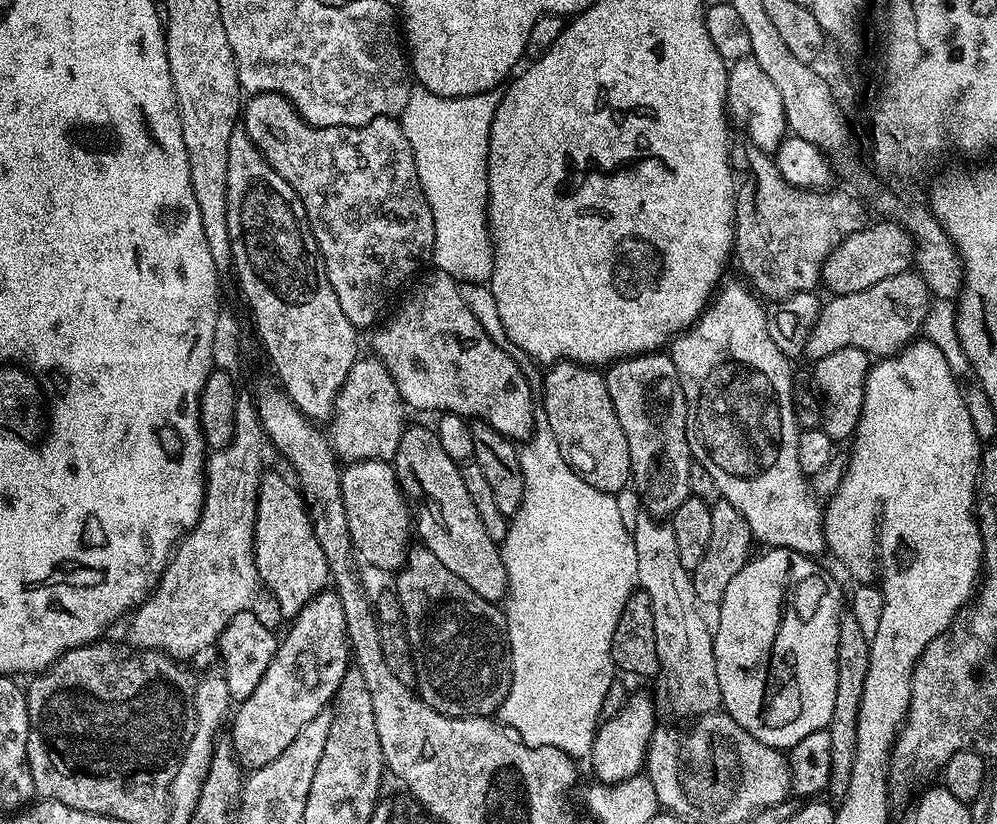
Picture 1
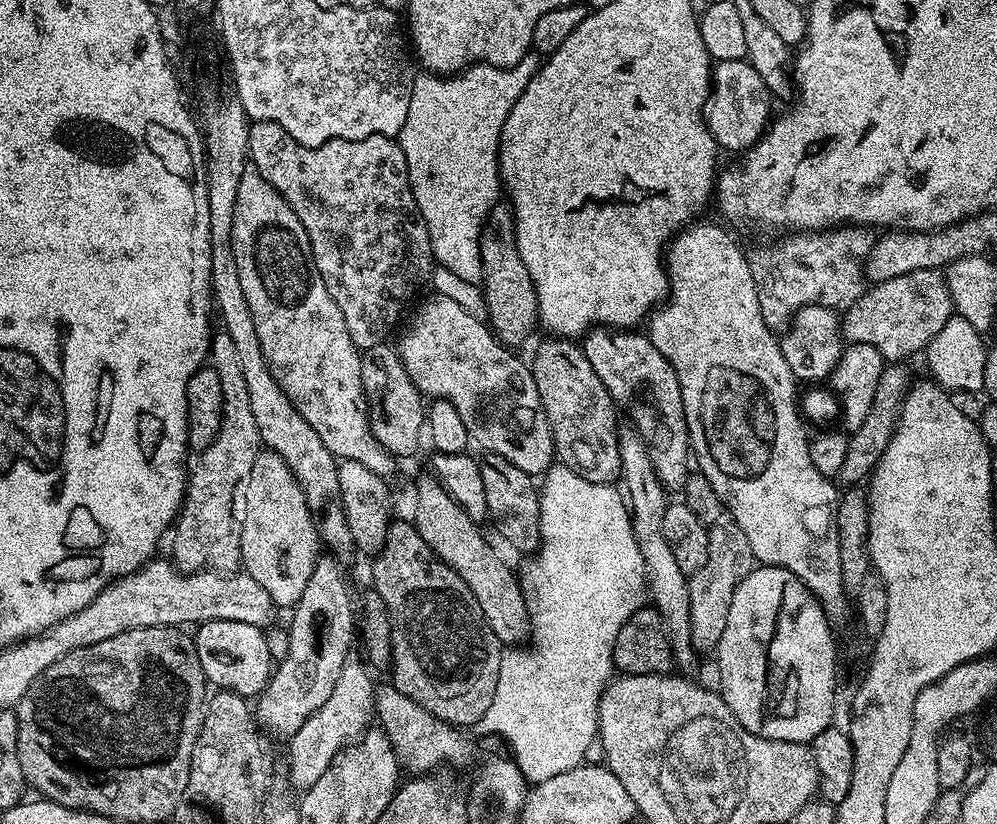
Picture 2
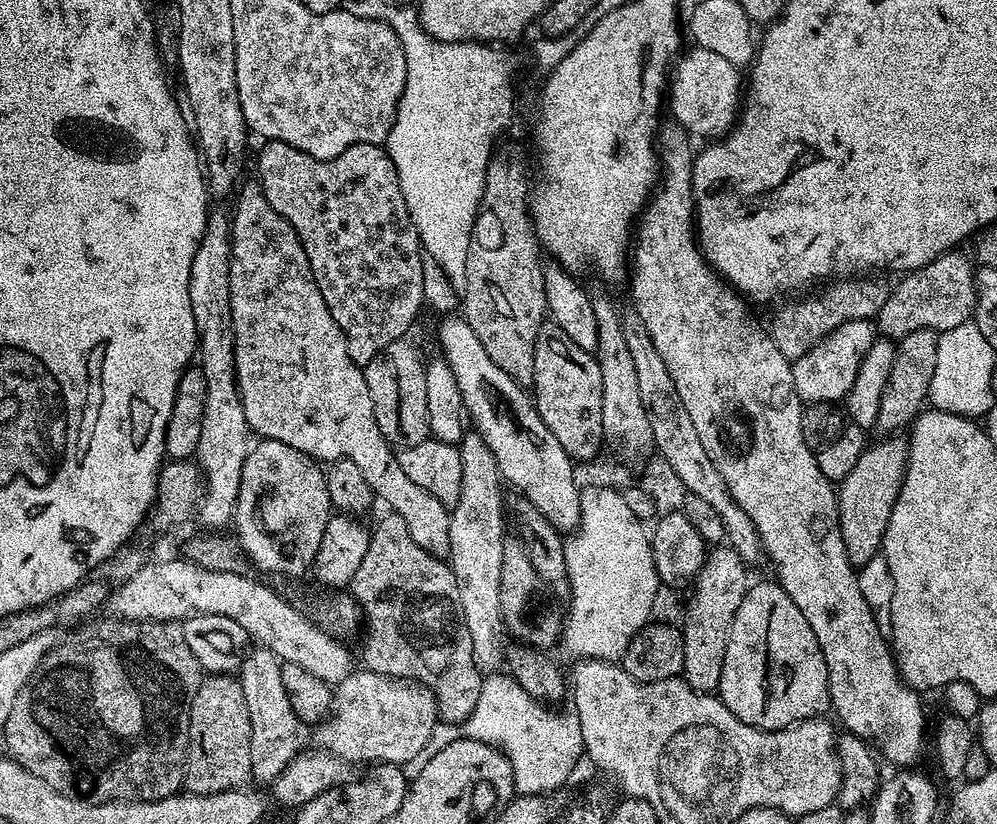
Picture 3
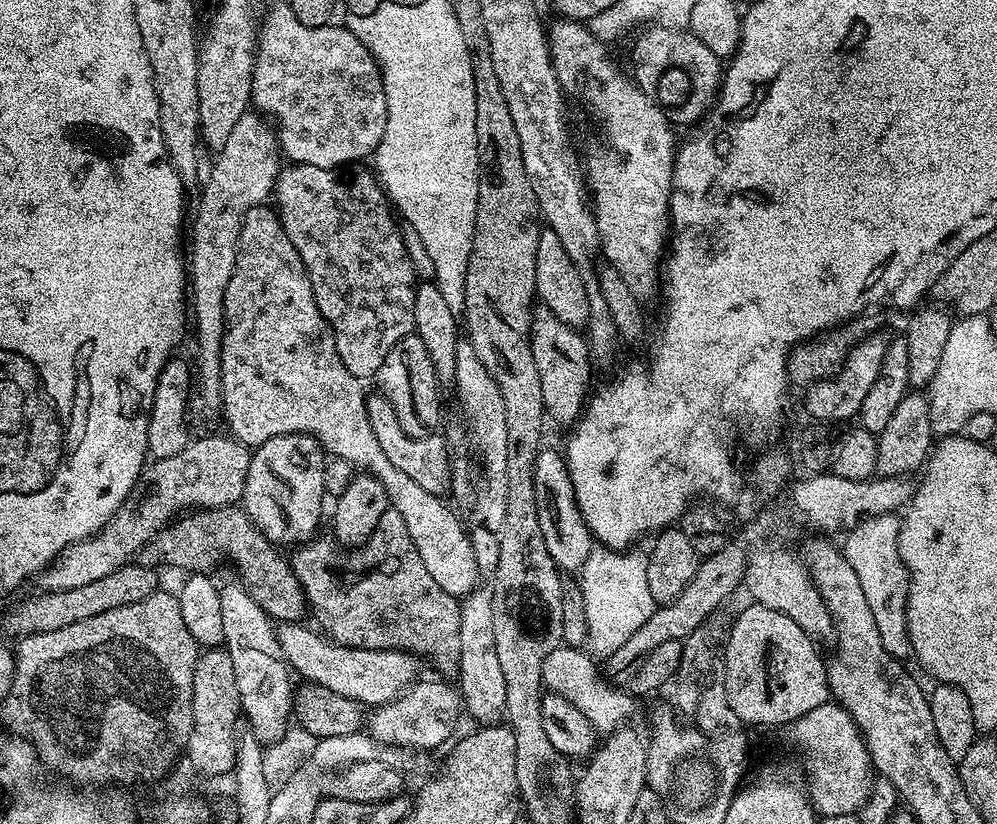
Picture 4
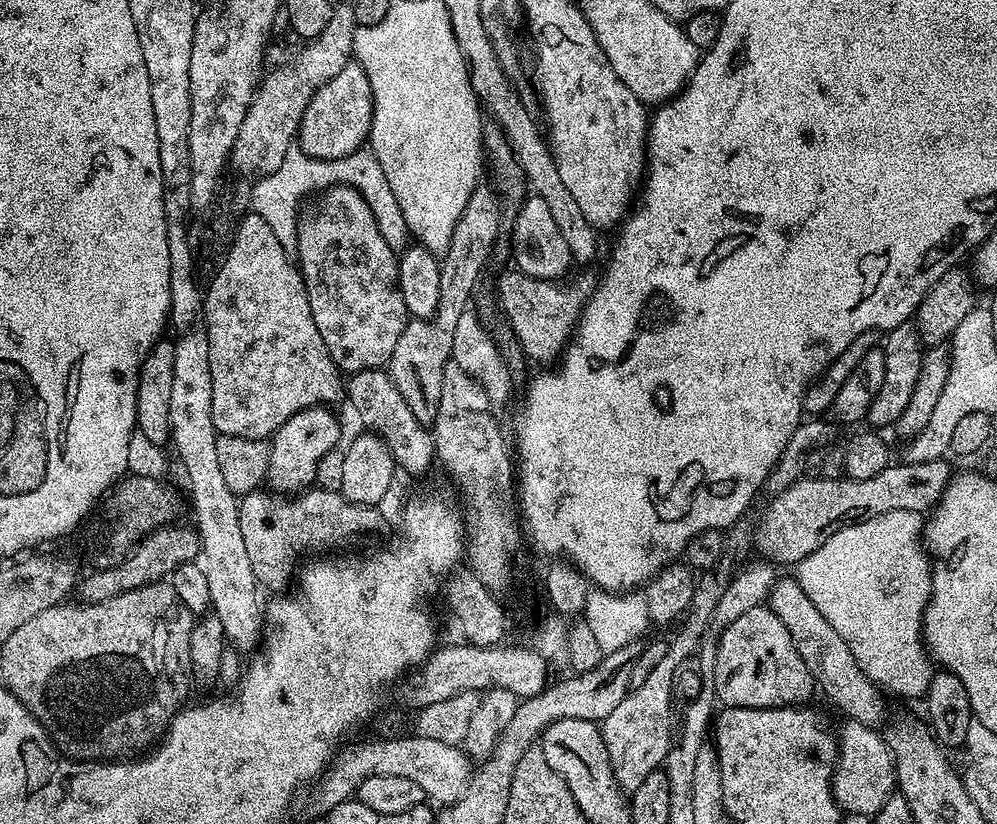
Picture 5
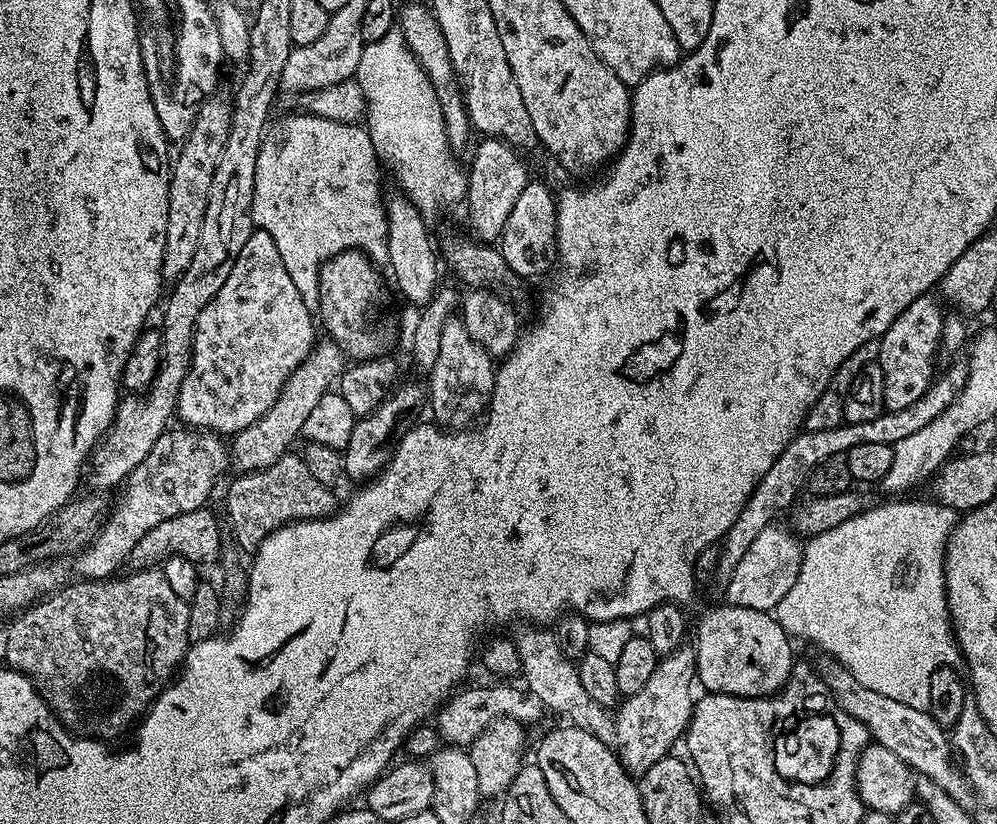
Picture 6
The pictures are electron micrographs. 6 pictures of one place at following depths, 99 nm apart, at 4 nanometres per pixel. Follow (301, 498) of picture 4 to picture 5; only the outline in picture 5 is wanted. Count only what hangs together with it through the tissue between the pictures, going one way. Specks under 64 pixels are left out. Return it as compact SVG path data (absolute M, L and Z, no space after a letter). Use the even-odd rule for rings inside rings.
M328 406L307 408L294 414L270 440L267 483L280 494L299 494L316 484L318 462L333 451L340 440L340 420Z

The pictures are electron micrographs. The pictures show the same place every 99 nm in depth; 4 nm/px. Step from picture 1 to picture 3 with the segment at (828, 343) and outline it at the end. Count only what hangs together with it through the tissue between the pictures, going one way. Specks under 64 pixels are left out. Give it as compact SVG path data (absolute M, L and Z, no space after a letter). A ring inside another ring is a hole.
M953 250L934 258L934 262L917 272L907 273L901 279L904 281L888 293L886 306L882 306L878 317L879 331L888 338L901 338L916 330L929 328L939 334L969 323L976 311L976 282L973 261L969 257L968 260L960 250Z

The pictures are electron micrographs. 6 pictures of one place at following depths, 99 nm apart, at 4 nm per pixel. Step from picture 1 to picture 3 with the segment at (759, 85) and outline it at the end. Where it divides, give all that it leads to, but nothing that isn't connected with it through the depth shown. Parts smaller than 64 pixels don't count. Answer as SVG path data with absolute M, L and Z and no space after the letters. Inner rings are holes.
M692 46L689 49L670 69L670 79L666 85L666 106L672 110L671 119L696 138L727 136L732 131L732 125L736 123L742 107L741 69L705 48Z

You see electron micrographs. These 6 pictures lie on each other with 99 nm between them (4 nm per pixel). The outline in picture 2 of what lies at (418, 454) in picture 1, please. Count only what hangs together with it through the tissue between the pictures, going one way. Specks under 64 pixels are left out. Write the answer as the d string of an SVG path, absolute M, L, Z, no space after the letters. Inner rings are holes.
M425 474L416 484L416 504L420 507L420 520L415 521L420 537L430 546L430 550L474 594L482 614L500 639L501 645L520 646L529 639L528 604L520 589L517 573L492 549L490 541L484 537L481 525L469 518L464 507L447 492L444 485L431 474ZM524 640L524 641L523 641Z

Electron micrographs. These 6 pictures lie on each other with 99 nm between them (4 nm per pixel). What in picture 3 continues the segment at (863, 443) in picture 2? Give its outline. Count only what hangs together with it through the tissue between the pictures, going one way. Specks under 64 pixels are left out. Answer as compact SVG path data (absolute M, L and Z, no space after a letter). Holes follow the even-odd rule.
M927 328L916 330L897 341L893 369L890 370L889 382L882 392L881 405L875 418L874 430L877 435L889 436L899 433L907 429L920 414L927 401L930 379L934 376L937 338L938 334Z

